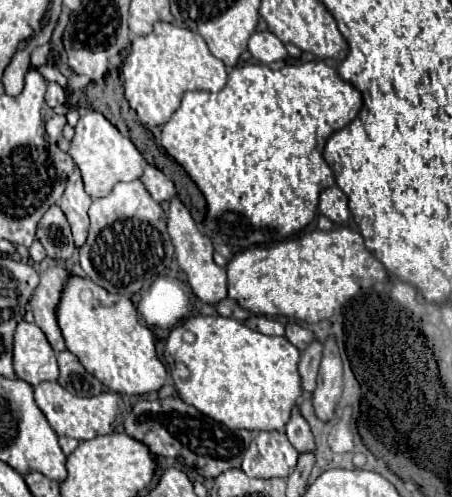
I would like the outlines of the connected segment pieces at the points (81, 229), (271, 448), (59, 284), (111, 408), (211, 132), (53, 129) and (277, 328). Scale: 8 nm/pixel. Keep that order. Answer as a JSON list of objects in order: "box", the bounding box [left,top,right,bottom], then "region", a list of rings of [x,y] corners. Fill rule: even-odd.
[{"box":[59,168,91,248],"region":[[[75,168],[75,172],[69,176],[67,180],[67,188],[59,200],[61,210],[65,212],[69,224],[71,224],[71,232],[73,241],[77,248],[81,248],[87,240],[87,228],[89,228],[89,218],[87,218],[87,210],[91,206],[91,196],[85,194],[83,190],[83,180],[81,180],[81,172]]]},{"box":[243,432,299,478],"region":[[[257,432],[243,454],[243,472],[249,478],[287,478],[297,466],[299,452],[283,432]]]},{"box":[29,258,69,352],"region":[[[45,258],[41,262],[39,274],[41,274],[41,282],[39,282],[39,286],[35,288],[35,292],[29,300],[31,310],[35,314],[35,324],[45,332],[53,350],[63,352],[65,350],[65,340],[63,340],[61,328],[57,324],[55,310],[57,310],[57,304],[61,300],[63,288],[67,286],[69,272],[67,272],[63,260]]]},{"box":[35,382,123,440],"region":[[[41,382],[35,386],[35,402],[49,420],[57,436],[69,436],[77,440],[89,440],[101,434],[111,434],[123,422],[123,400],[115,392],[101,392],[99,396],[81,398],[67,392],[57,382]]]},{"box":[161,60,361,250],"region":[[[313,60],[313,62],[305,62],[305,64],[287,64],[281,70],[271,70],[265,64],[245,64],[245,66],[235,66],[229,72],[227,84],[221,92],[211,94],[211,92],[185,92],[179,110],[169,118],[169,122],[163,126],[163,136],[161,136],[161,146],[167,150],[169,156],[173,156],[183,170],[191,176],[191,180],[197,184],[197,188],[203,192],[205,196],[205,204],[207,204],[207,214],[201,222],[205,234],[211,238],[211,242],[215,244],[227,244],[233,246],[235,250],[245,250],[251,246],[275,246],[279,242],[283,242],[285,238],[293,236],[295,232],[303,230],[305,226],[309,226],[315,216],[317,216],[317,206],[319,206],[319,194],[321,190],[329,188],[335,184],[335,176],[333,170],[327,166],[327,162],[323,160],[323,148],[327,138],[345,128],[351,120],[355,120],[355,116],[361,110],[361,94],[345,80],[341,80],[335,72],[335,68],[327,66],[321,60]]]},{"box":[45,114,67,140],"region":[[[61,114],[51,116],[51,118],[47,120],[47,124],[45,124],[49,138],[51,138],[51,140],[59,140],[59,138],[61,138],[61,130],[63,130],[63,126],[65,126],[65,124],[67,124],[65,116],[61,116]]]},{"box":[245,316,285,336],"region":[[[251,316],[249,320],[245,320],[245,324],[251,330],[259,330],[261,334],[267,334],[267,336],[283,336],[285,334],[285,326],[267,316]]]}]

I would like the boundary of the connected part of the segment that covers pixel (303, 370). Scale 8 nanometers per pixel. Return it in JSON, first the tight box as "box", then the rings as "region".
{"box":[299,338,323,392],"region":[[[315,338],[303,352],[301,352],[301,362],[299,362],[299,374],[303,378],[303,390],[313,392],[315,390],[315,380],[321,364],[321,348],[323,344]]]}

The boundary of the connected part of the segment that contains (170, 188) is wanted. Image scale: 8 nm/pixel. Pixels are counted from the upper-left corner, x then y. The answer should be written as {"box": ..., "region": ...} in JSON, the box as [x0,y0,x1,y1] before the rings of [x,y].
{"box":[141,164,177,202],"region":[[[145,164],[141,182],[145,184],[145,188],[147,188],[147,192],[151,194],[151,198],[157,200],[157,202],[167,202],[171,196],[177,194],[173,182],[171,182],[161,170],[157,170],[157,168],[151,166],[151,164]]]}

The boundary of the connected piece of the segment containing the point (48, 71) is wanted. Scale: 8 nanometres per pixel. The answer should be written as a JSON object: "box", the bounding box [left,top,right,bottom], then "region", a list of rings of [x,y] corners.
{"box":[38,65,70,88],"region":[[[44,65],[39,67],[38,70],[41,71],[41,74],[46,80],[49,82],[57,82],[62,88],[68,86],[70,83],[68,78],[51,66]]]}

